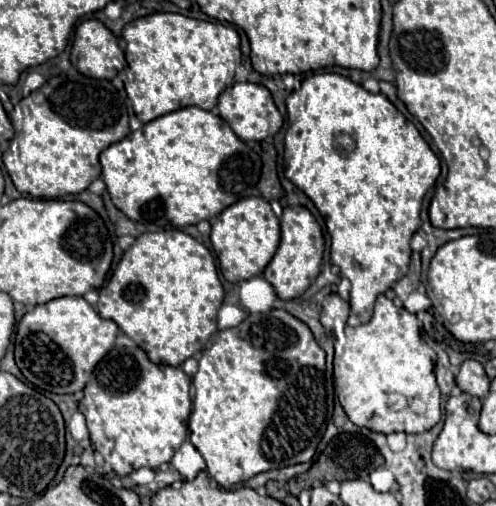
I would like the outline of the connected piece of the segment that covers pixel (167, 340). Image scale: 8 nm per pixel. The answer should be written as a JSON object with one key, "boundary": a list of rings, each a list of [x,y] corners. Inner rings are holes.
{"boundary":[[[162,230],[140,234],[124,252],[104,292],[100,288],[96,310],[116,322],[154,364],[180,366],[216,334],[216,312],[222,300],[224,288],[210,250],[180,230]]]}

